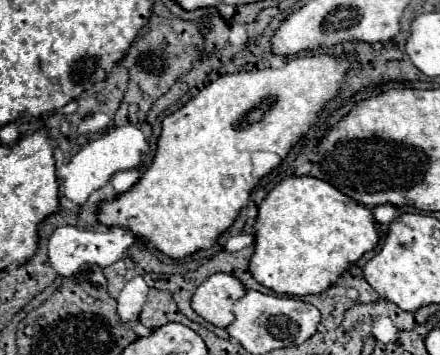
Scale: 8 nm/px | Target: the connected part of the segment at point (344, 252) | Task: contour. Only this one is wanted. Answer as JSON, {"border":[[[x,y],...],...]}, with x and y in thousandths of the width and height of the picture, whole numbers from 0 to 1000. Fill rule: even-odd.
{"border":[[[664,496],[664,501],[650,501],[636,518],[627,518],[586,580],[586,608],[582,608],[582,625],[577,625],[577,715],[568,727],[568,772],[577,777],[577,789],[586,789],[595,806],[623,817],[627,828],[655,828],[655,834],[727,828],[741,811],[750,811],[750,800],[759,800],[814,727],[823,727],[832,710],[841,710],[855,687],[859,687],[859,654],[850,642],[850,608],[845,608],[845,592],[836,580],[814,575],[809,563],[795,563],[786,546],[768,541],[759,524],[741,518],[736,507],[723,507],[723,501],[709,501],[709,496]]]}

